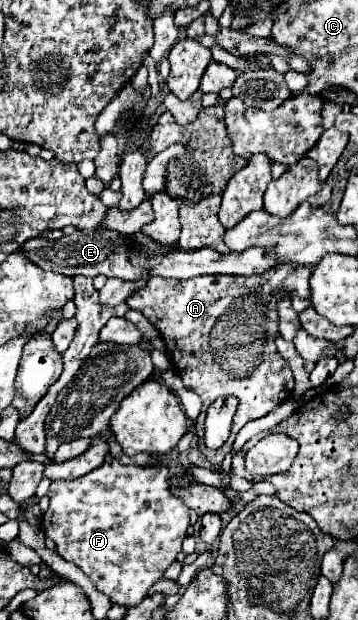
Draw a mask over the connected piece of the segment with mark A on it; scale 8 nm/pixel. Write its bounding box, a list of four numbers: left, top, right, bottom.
[125,264,311,464]

